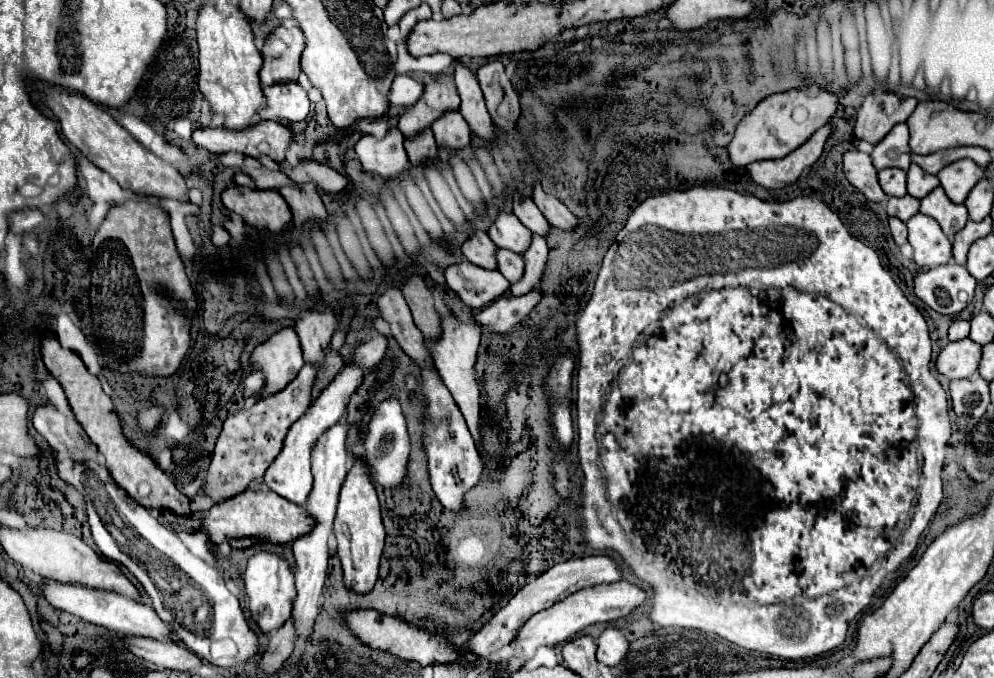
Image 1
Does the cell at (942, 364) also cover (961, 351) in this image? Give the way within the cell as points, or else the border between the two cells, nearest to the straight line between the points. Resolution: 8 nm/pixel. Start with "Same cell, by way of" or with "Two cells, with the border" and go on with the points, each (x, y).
Same cell, by way of (952, 353)

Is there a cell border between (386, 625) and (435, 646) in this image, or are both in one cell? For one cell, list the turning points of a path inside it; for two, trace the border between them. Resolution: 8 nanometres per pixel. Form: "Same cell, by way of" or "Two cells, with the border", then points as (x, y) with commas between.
Same cell, by way of (432, 648)

